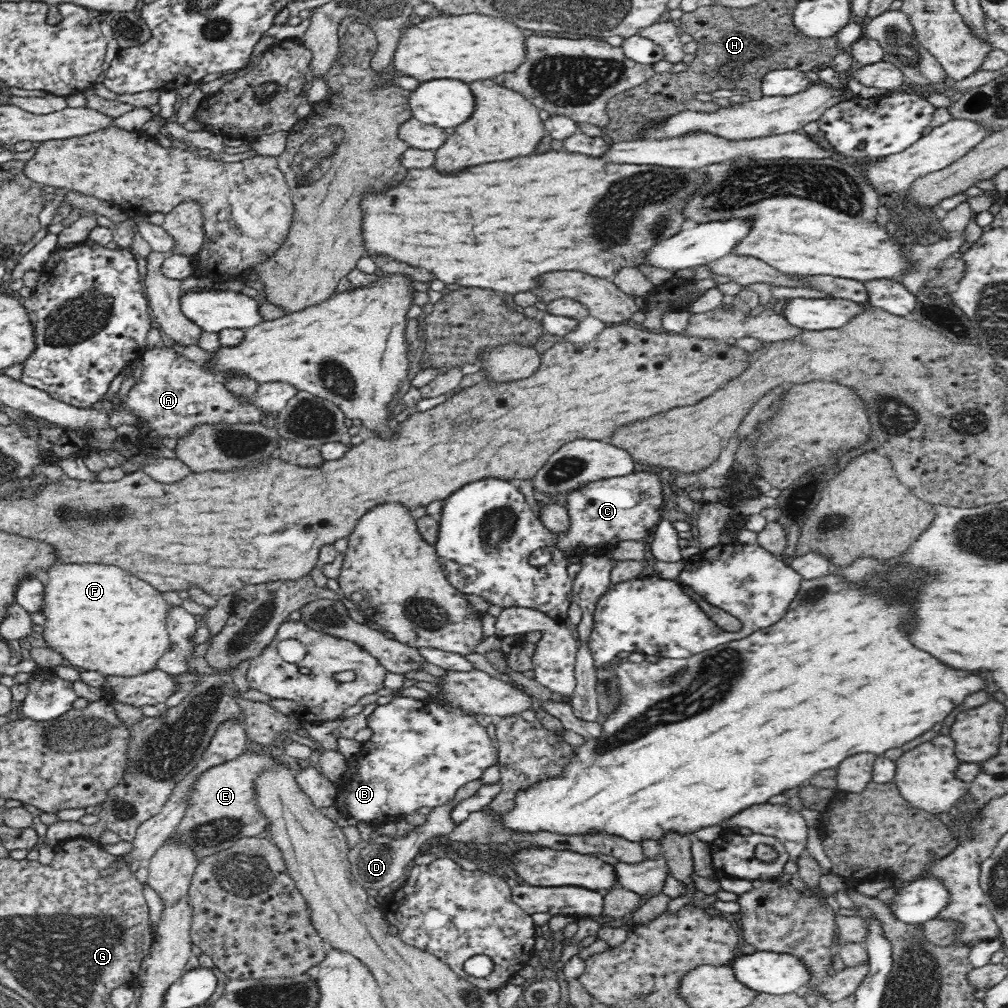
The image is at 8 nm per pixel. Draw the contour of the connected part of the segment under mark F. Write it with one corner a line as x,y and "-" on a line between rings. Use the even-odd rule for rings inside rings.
62,562
59,564
58,570
54,570
54,574
50,574
48,584
46,584
46,602
48,602
48,608
44,610
44,614
46,614
48,622
46,622
44,638
50,642
50,646
64,654
68,665
79,668
79,670
94,670
107,675
125,677
138,676
138,674
146,674
146,672
154,670
158,659
168,650
168,646
170,646
168,632
166,632
166,618
168,618
168,612
170,612
170,604
164,600
164,596
156,588
152,588
146,580
140,580
134,574
128,574
128,572
124,572
124,569
118,566
98,563
70,564

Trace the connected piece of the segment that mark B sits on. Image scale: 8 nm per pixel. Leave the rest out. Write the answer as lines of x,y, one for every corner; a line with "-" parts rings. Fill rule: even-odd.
394,697
389,703
378,705
367,717
367,726
372,730
371,738
361,744
360,756
346,759
347,770
338,780
336,808
359,822
371,823
375,828
399,820
399,816
418,812
422,806
436,808
453,800
453,796
492,766
499,764
499,750
479,725
473,715
464,713
460,707
432,699

